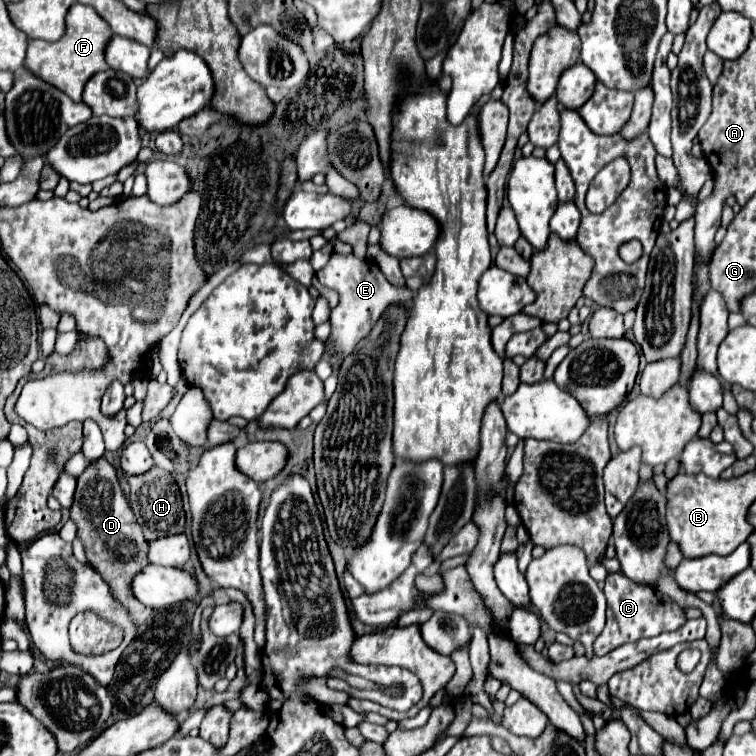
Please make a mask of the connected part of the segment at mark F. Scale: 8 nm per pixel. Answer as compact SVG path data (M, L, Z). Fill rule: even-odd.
M74 4L66 14L66 34L58 42L44 42L44 40L30 40L26 52L26 68L34 72L44 82L60 88L68 94L74 102L82 100L84 84L100 70L108 70L106 64L106 42L110 40L112 28L100 20L94 8L86 4Z

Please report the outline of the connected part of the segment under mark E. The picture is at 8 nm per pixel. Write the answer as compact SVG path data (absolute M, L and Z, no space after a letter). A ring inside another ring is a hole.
M332 252L328 264L316 272L316 278L324 288L338 292L340 302L336 308L332 308L332 316L330 316L330 324L332 324L330 338L336 340L344 356L348 356L356 348L356 344L364 336L368 336L368 332L372 330L372 326L376 324L376 320L380 318L380 314L386 310L390 302L410 302L412 300L412 292L408 288L392 286L384 278L382 270L372 260L358 258L354 254Z

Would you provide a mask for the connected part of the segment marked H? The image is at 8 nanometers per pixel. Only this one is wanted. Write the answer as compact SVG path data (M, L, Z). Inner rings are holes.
M154 466L148 472L140 476L130 476L130 506L138 518L138 524L144 530L144 536L152 542L158 540L160 536L170 536L170 534L182 534L186 528L186 514L182 508L182 496L178 490L178 484L174 482L172 474Z

